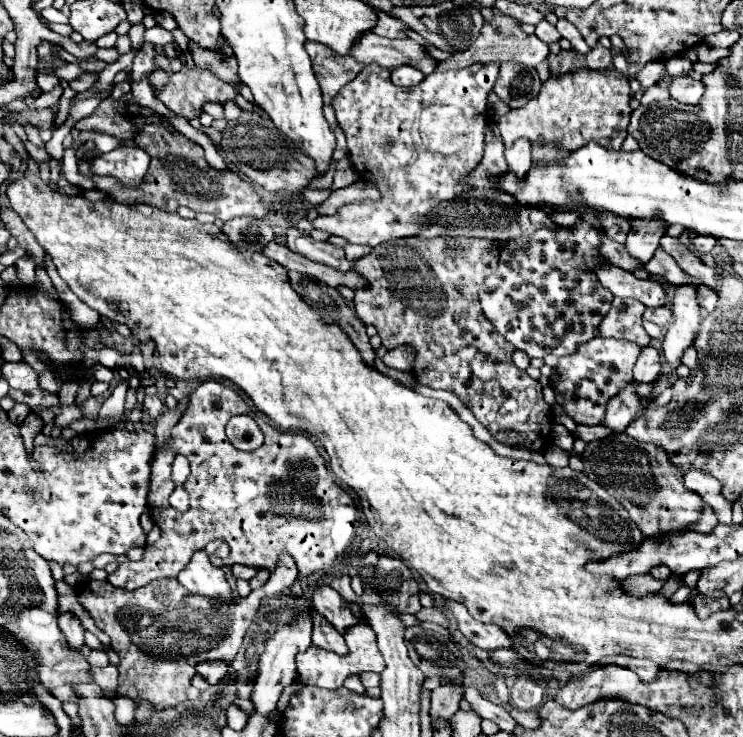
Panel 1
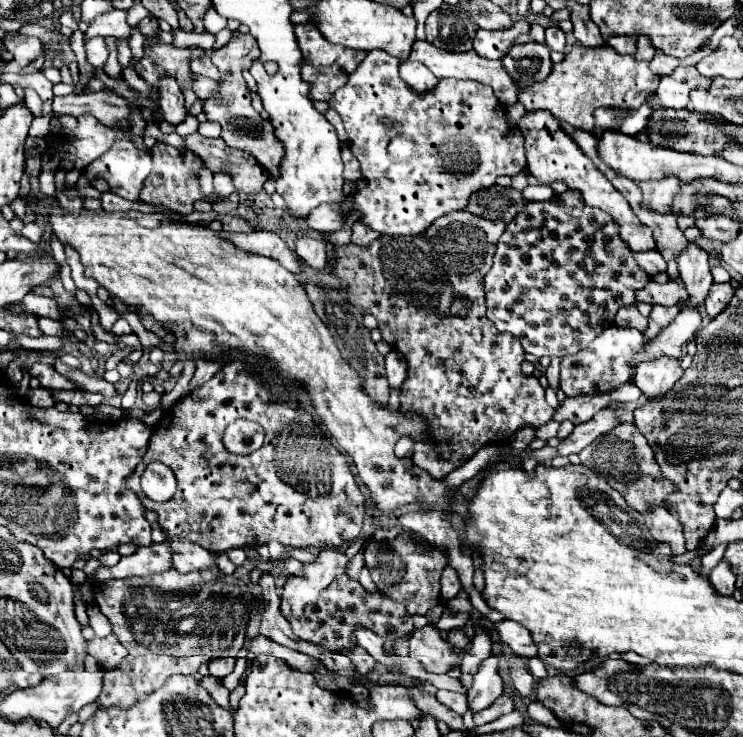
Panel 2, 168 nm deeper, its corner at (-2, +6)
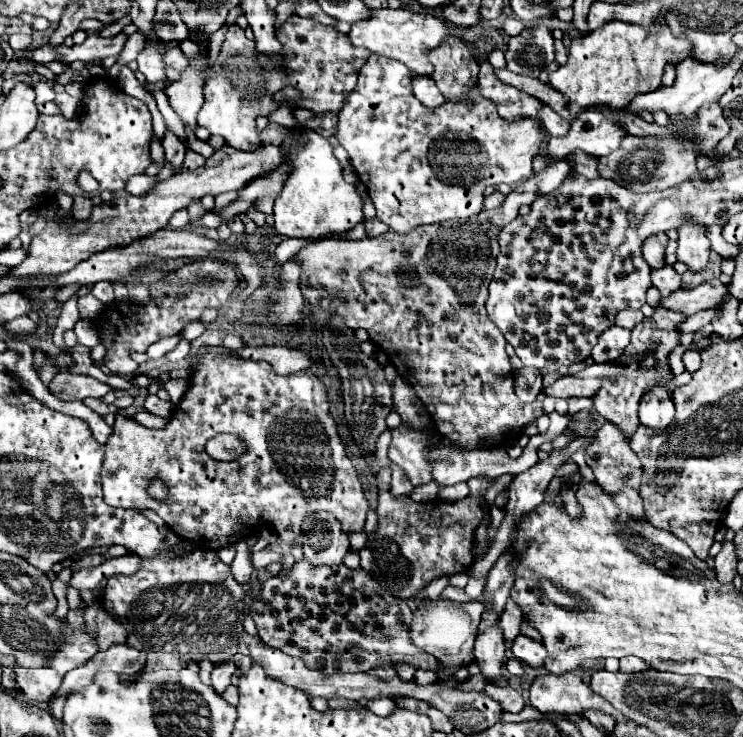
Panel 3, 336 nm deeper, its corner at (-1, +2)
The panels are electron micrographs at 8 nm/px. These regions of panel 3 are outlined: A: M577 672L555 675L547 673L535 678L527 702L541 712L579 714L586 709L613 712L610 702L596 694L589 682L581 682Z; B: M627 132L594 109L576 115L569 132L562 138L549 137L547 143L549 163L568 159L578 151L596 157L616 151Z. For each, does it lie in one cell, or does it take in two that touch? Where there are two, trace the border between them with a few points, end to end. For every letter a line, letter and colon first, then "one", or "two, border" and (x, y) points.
A: one
B: one

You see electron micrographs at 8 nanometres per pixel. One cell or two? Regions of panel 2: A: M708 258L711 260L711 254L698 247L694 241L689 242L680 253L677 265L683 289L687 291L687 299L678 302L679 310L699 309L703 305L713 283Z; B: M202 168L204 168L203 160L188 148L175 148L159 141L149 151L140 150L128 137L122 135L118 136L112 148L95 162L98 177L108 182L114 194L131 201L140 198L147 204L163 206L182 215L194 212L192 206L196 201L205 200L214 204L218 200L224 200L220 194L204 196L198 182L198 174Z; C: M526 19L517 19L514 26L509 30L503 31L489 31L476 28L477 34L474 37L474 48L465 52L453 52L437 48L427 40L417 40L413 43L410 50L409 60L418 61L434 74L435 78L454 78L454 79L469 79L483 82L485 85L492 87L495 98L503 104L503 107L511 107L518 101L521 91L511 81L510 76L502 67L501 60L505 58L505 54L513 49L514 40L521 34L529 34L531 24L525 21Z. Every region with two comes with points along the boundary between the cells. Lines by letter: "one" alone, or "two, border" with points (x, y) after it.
A: one
B: two, border (149, 151), (152, 169), (144, 180), (140, 197)
C: two, border (475, 48), (475, 51), (485, 59), (500, 61)

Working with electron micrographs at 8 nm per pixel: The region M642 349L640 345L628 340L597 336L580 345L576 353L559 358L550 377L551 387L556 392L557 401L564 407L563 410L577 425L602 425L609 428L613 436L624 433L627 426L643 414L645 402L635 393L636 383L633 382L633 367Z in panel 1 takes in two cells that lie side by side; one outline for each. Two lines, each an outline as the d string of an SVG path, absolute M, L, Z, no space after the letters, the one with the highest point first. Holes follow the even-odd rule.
M597 336L580 345L576 353L559 358L550 377L557 401L577 425L601 425L608 402L633 381L633 367L643 347L628 340Z
M632 381L608 402L601 425L609 428L612 436L624 433L627 426L643 414L645 402L635 393L635 387Z

